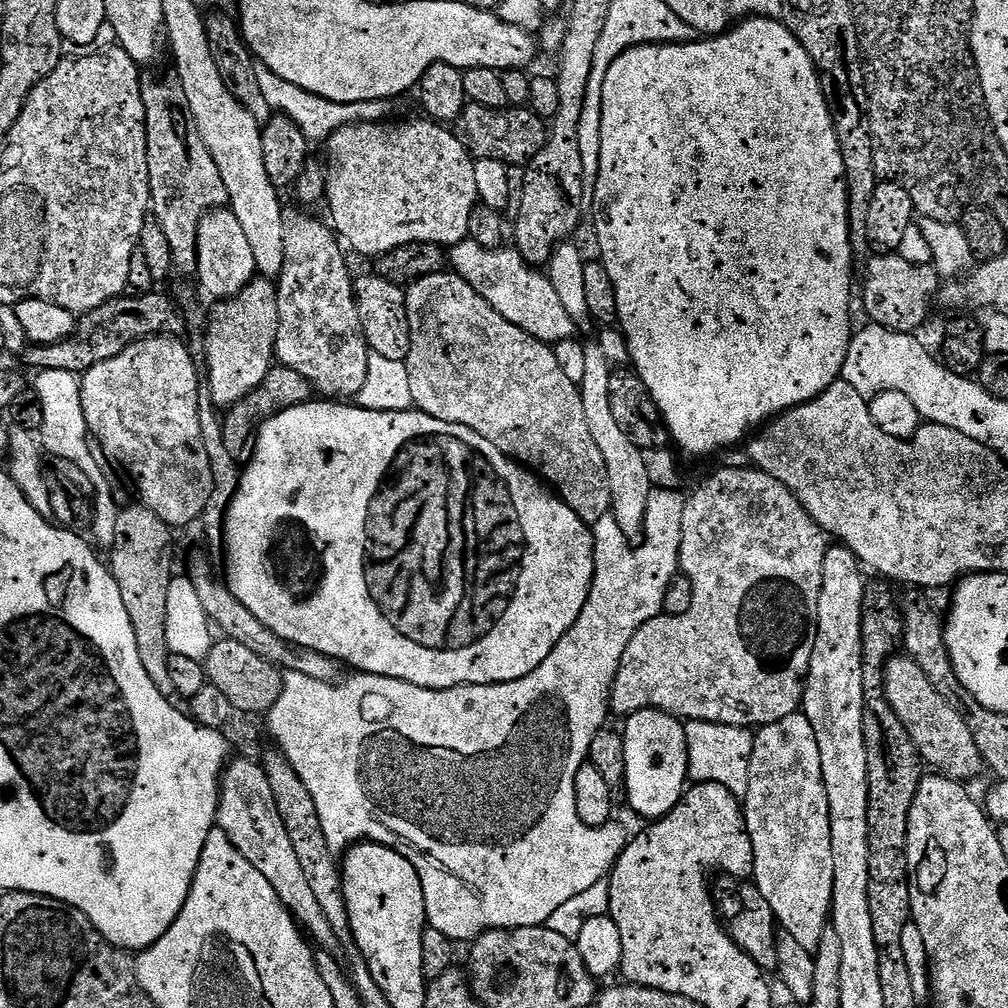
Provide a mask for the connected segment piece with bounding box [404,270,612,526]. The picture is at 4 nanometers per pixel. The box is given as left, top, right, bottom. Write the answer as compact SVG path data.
M451 270L430 274L426 278L418 278L412 284L407 285L404 297L410 326L410 350L408 357L404 359L404 365L406 374L410 374L410 394L413 405L419 411L430 414L430 418L466 426L474 430L474 434L482 434L482 438L486 438L486 442L495 446L503 456L519 462L523 467L535 473L541 481L547 482L551 491L564 500L566 506L570 506L570 510L574 510L574 514L578 514L578 518L582 518L584 524L594 525L598 522L598 518L609 515L612 495L610 494L610 482L606 478L606 464L602 462L602 454L599 453L598 445L594 443L594 438L590 435L590 426L586 426L586 414L582 410L582 394L579 387L574 382L570 382L570 378L566 378L565 372L558 367L555 347L526 334L526 330L518 330L514 322L506 322L506 318L502 318L502 314L498 314L498 310L494 310L494 306L490 306L490 302L486 302L486 298L482 298L482 294L474 290L474 286L470 286L470 282L466 282Z

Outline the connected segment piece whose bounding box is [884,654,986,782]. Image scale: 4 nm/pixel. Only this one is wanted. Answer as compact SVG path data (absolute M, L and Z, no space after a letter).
M897 654L888 661L888 665L884 667L884 693L890 706L894 706L894 714L898 714L898 718L902 718L902 726L906 726L914 746L918 746L921 761L927 767L928 764L932 767L929 769L961 782L969 782L968 780L974 779L980 771L982 773L985 771L986 765L974 742L974 734L970 734L970 726L966 726L962 714L958 714L956 707L950 702L946 702L946 698L942 698L942 694L938 694L938 690L934 690L930 678L926 678L926 674L922 674L922 666L918 666L918 662L914 662L911 656Z

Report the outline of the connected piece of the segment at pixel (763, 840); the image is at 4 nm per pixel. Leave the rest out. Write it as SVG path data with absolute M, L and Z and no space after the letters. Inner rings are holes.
M803 711L790 714L773 724L763 725L753 735L752 753L750 754L750 786L742 797L744 809L744 825L750 834L750 842L754 850L754 858L750 862L751 875L762 898L770 902L772 913L776 916L777 925L783 931L790 934L790 938L796 941L810 953L815 953L818 942L822 938L825 928L830 924L830 913L832 910L832 859L830 858L830 802L826 798L826 786L822 782L822 754L818 754L818 738L814 734L814 726L805 718Z

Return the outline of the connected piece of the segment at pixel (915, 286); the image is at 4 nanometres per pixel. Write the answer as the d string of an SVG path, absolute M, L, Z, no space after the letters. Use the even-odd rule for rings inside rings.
M876 254L864 272L864 312L873 324L895 332L915 333L932 312L932 299L942 288L942 277L931 264L908 262L899 254Z

